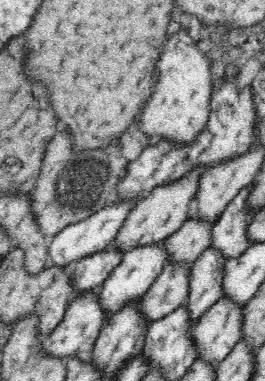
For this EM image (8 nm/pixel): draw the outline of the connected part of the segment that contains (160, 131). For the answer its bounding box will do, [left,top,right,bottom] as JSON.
[138,28,214,142]

